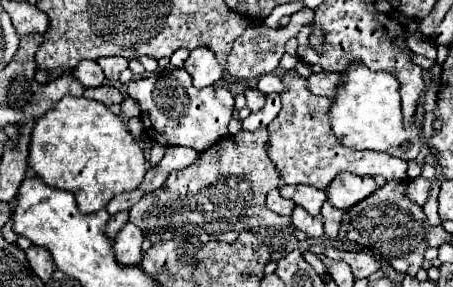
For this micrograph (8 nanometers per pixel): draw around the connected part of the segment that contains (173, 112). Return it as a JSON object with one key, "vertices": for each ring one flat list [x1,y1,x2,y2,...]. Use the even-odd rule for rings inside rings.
{"vertices":[[183,68,133,80,129,82,127,94,141,106,141,122,145,126,145,134,163,146,187,146,203,152,229,134,227,126,233,116,231,92,217,84,195,90,191,84,191,76]]}

